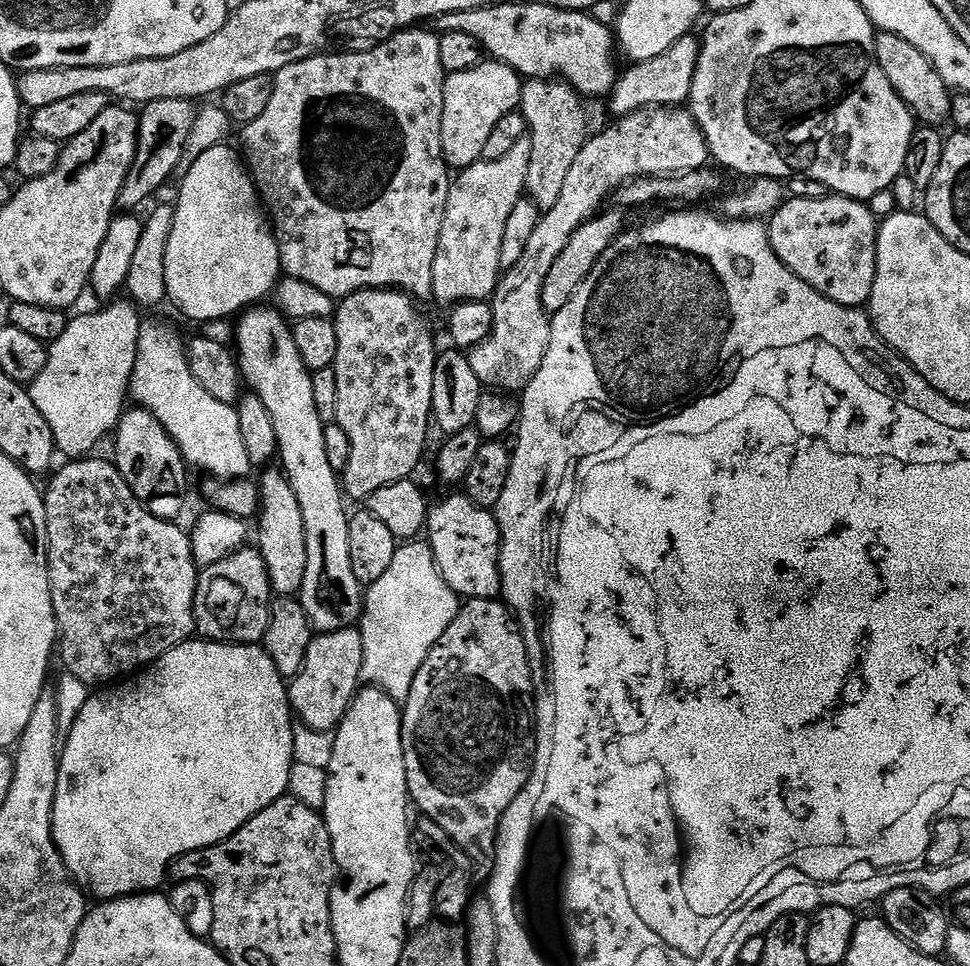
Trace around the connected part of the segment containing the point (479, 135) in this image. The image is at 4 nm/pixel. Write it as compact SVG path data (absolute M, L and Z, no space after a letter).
M491 58L478 66L461 72L449 72L444 78L444 105L442 106L442 152L449 169L463 170L482 159L486 141L494 126L506 114L520 107L522 77L510 66Z

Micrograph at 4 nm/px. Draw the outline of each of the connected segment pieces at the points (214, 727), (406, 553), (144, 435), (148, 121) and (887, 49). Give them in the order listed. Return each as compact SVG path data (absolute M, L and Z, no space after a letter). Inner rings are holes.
M193 638L162 654L162 658L149 664L127 682L93 691L86 706L82 706L75 722L67 729L60 753L58 790L54 794L52 833L64 865L68 867L68 875L89 897L97 896L95 899L100 902L151 893L159 889L156 887L160 879L169 875L172 865L181 856L221 844L223 840L231 840L239 828L250 822L250 818L262 814L266 806L285 795L294 763L294 713L288 702L288 690L289 685L285 677L280 675L278 666L274 666L272 655L260 644L218 644L215 640Z
M425 541L399 545L389 569L367 587L362 600L358 624L363 648L361 683L382 689L402 706L422 662L457 617L461 603L457 593L446 586Z
M132 406L132 409L129 407L120 417L114 429L115 436L114 463L122 478L126 478L130 490L134 490L134 494L150 510L150 514L163 520L175 521L188 496L189 469L185 465L184 455L172 441L170 434L147 408Z
M162 98L139 109L138 146L136 157L120 191L118 204L121 209L136 210L139 204L146 203L175 174L176 167L184 164L184 152L188 148L192 127L196 125L197 111L197 105L193 101L182 98Z
M880 32L874 43L876 61L882 66L882 74L890 78L890 86L894 86L894 90L902 98L902 102L906 102L917 121L924 126L943 125L943 120L945 123L952 115L953 93L946 82L942 82L938 70L934 70L930 58L926 58L926 54L918 50L918 46L910 46L906 38L898 38L898 34Z

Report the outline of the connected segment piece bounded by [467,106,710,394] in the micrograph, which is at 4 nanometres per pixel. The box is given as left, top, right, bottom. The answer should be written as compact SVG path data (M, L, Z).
M687 107L640 108L634 114L621 116L618 122L612 123L616 124L610 125L605 132L600 132L597 136L596 133L589 135L587 142L582 146L582 154L578 154L566 178L558 203L541 215L534 235L530 237L530 246L526 246L526 254L522 254L522 258L518 258L515 266L501 275L500 282L490 297L494 314L492 333L467 353L474 374L478 374L481 385L489 389L516 394L530 383L534 374L538 374L542 366L542 358L546 358L546 350L550 346L552 329L550 314L542 306L542 282L546 282L546 274L550 274L550 266L554 266L558 254L566 250L566 242L570 242L574 232L597 215L607 205L604 203L607 200L611 201L616 193L632 180L641 180L644 176L681 176L684 172L709 167L708 143L698 122Z

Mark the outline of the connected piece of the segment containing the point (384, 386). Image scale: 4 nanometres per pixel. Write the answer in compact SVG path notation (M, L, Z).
M363 288L361 292L351 292L337 304L340 305L336 308L336 316L334 315L334 323L338 330L338 354L334 365L338 382L338 410L335 424L342 430L346 430L346 438L350 438L350 462L346 462L346 470L342 474L342 491L349 501L366 502L370 494L374 494L374 490L382 490L382 486L390 486L390 482L409 479L424 456L424 447L428 444L428 424L430 428L432 420L434 366L438 347L436 348L436 340L432 337L432 328L428 325L427 318L420 313L421 305L407 292L401 292L395 288Z

